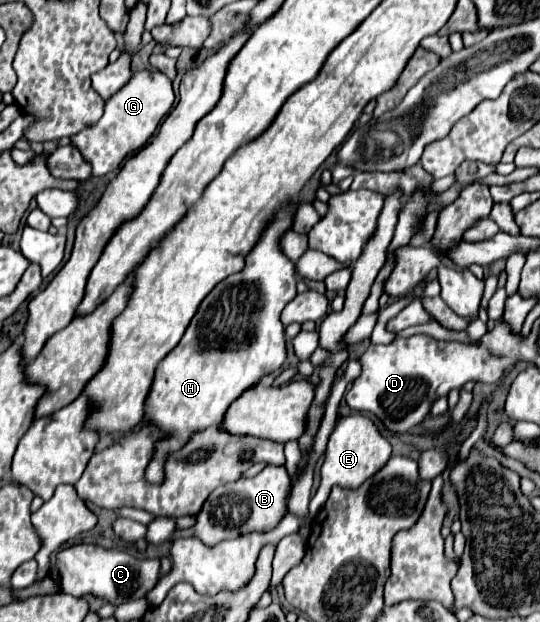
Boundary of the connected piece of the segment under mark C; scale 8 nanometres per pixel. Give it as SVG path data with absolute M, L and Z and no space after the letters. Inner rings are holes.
M74 544L66 546L56 556L56 568L60 574L62 592L72 596L96 594L112 604L122 604L126 598L144 598L144 594L156 584L160 560L138 560L124 550L106 550L94 544Z

